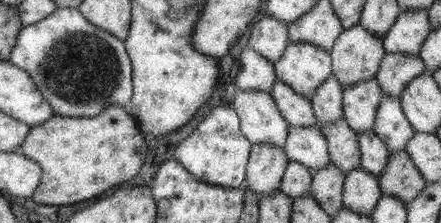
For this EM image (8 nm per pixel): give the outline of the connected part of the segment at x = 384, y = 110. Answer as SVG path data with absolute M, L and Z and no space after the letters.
M384 95L376 111L376 122L373 130L390 150L406 150L408 141L414 135L414 128L402 110L401 98Z

